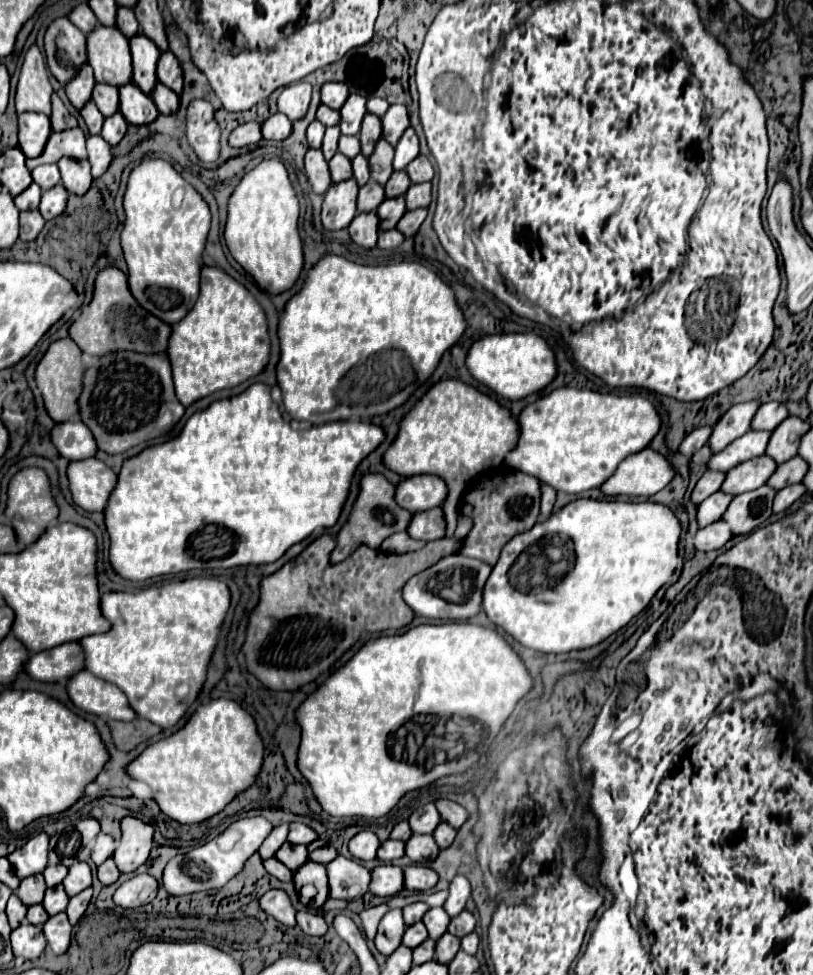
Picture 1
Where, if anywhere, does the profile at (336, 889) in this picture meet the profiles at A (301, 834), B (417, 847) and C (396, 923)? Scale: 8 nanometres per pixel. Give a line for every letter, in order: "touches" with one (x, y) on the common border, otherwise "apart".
A: apart
B: apart
C: apart

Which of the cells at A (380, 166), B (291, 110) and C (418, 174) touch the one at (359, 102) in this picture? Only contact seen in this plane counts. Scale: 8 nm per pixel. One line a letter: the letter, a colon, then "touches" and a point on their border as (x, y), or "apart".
A: apart
B: apart
C: apart

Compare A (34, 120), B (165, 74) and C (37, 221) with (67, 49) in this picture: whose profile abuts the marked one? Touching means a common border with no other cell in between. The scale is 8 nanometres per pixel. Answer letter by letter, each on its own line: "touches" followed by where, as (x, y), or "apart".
A: apart
B: apart
C: apart

